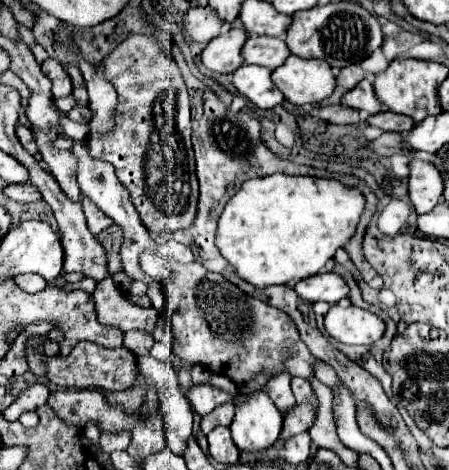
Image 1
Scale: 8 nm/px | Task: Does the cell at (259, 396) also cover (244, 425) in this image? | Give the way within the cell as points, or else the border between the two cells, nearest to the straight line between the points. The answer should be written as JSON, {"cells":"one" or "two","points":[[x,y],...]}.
{"cells":"one","points":[[255,412]]}

